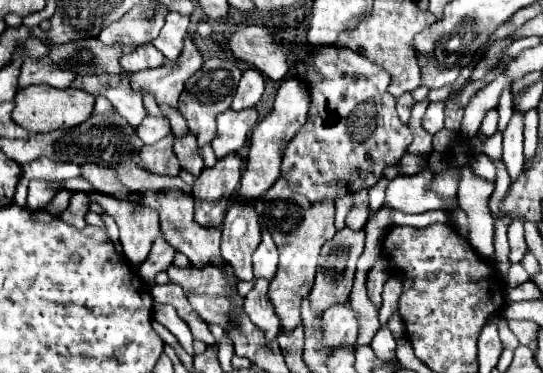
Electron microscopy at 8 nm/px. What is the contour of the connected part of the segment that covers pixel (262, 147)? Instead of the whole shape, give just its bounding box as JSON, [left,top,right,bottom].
[240,78,310,200]

